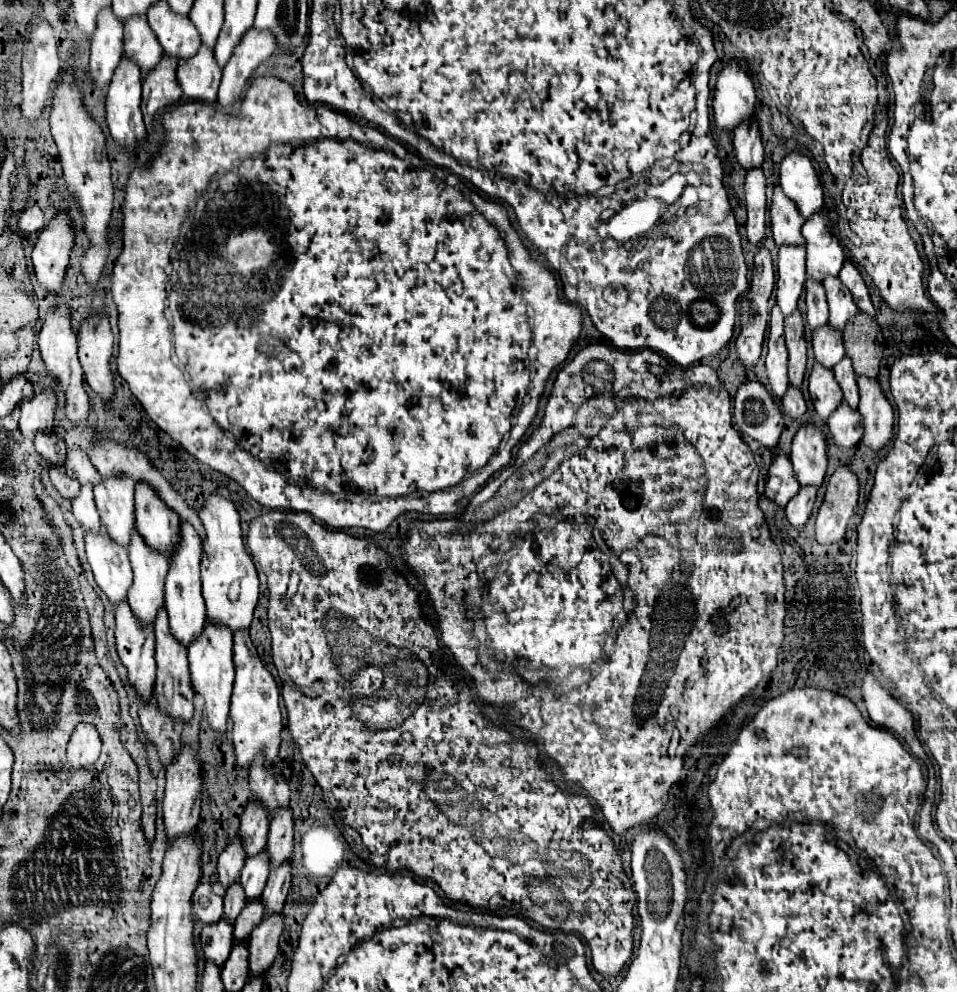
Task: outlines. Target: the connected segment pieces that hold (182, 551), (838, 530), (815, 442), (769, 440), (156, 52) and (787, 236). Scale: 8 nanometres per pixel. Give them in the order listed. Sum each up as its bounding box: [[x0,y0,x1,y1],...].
[[165,520,205,646],[815,466,859,544],[789,422,827,486],[733,380,785,448],[125,14,163,76],[769,186,805,246]]

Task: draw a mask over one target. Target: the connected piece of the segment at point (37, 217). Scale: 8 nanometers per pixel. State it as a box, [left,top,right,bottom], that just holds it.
[17,204,45,234]

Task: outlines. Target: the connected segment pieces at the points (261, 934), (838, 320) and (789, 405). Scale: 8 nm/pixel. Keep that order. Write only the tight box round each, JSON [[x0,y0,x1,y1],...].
[[249,914,283,974],[823,276,857,328],[781,384,805,418]]

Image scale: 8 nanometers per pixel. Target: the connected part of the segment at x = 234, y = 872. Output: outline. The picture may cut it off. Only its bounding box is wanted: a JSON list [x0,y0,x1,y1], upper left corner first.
[217,842,245,888]

